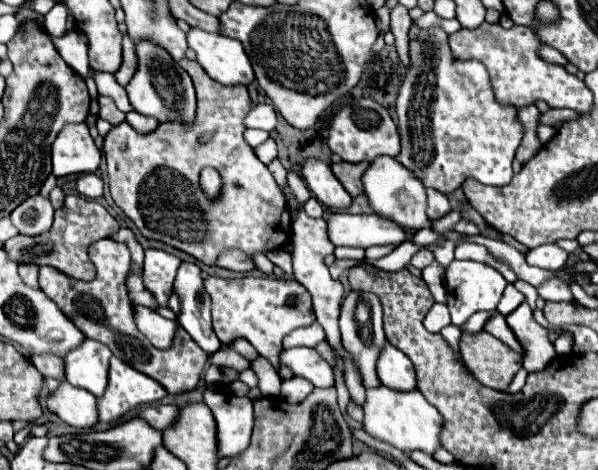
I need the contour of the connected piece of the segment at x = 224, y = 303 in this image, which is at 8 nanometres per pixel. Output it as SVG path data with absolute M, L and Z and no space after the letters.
M209 275L205 281L205 291L211 297L211 315L215 335L223 345L231 345L235 339L247 339L261 357L265 357L275 369L279 367L281 341L287 333L297 327L311 325L315 313L311 307L309 291L293 279L268 277L241 277L241 279L221 279Z

